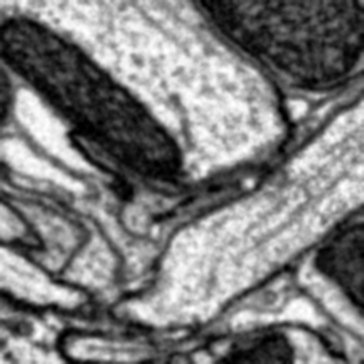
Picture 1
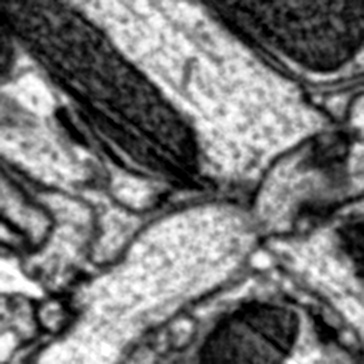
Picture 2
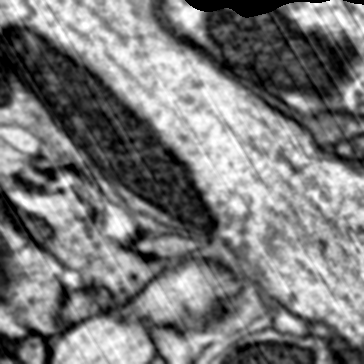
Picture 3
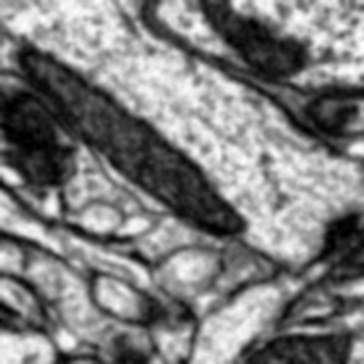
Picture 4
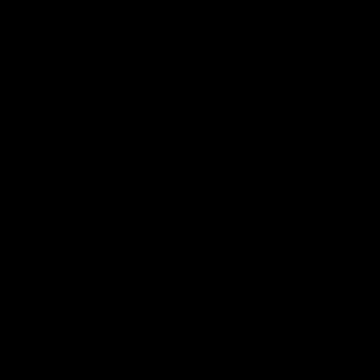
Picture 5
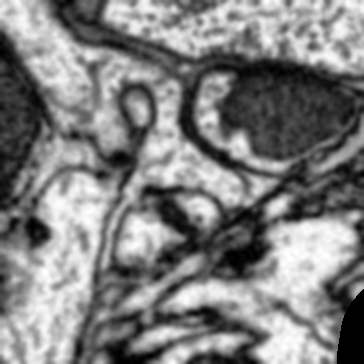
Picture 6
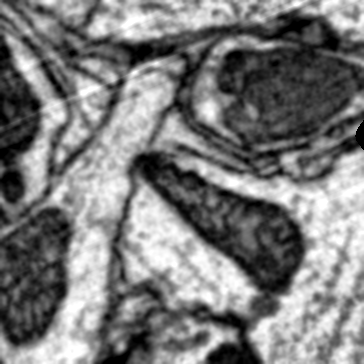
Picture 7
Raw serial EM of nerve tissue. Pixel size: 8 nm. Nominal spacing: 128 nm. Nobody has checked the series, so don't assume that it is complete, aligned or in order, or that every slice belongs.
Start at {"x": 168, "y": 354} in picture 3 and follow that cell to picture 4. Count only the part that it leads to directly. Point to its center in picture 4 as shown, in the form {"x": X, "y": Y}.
{"x": 115, "y": 297}

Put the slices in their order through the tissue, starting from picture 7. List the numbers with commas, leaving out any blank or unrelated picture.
7, 6, 4, 3, 2, 1

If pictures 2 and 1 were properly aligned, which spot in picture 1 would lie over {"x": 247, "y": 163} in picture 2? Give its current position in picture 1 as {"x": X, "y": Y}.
{"x": 244, "y": 178}

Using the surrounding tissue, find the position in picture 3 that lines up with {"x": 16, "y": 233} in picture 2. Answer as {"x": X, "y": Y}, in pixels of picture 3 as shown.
{"x": 21, "y": 278}

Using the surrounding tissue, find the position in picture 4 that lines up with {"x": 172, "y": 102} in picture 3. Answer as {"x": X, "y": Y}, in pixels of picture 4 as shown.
{"x": 185, "y": 103}

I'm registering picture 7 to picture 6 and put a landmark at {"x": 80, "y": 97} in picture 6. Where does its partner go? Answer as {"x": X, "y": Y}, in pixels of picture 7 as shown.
{"x": 91, "y": 88}

